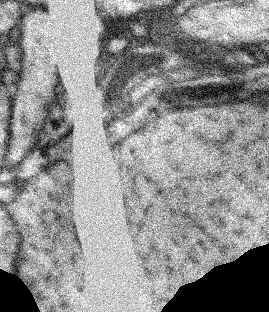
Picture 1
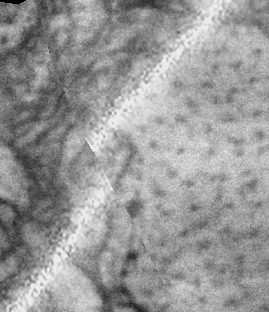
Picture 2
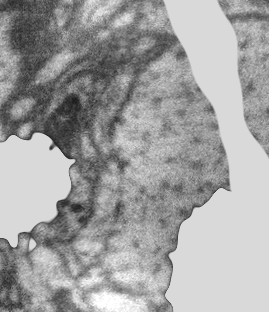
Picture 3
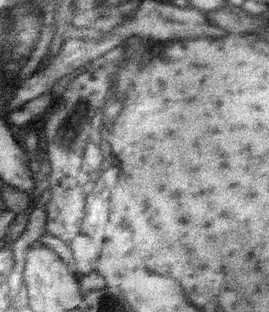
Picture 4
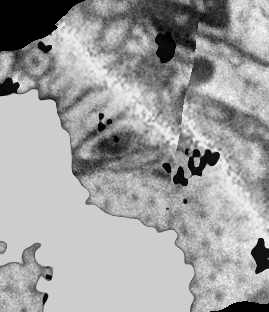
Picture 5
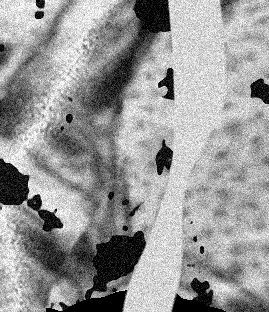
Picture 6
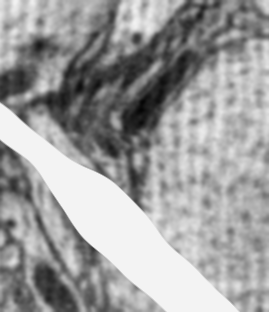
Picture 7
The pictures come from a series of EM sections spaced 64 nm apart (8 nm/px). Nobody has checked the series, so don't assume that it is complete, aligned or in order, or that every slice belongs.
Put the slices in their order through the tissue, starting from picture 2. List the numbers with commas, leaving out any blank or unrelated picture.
2, 4, 3, 1, 7, 6, 5

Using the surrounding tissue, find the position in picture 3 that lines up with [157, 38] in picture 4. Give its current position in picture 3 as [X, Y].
[153, 34]

